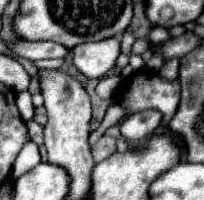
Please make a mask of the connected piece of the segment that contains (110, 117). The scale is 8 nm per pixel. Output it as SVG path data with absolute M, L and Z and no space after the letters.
M114 104L109 107L99 128L94 132L91 132L91 136L89 136L89 144L91 144L91 146L95 146L95 142L99 140L99 136L103 136L109 127L118 123L124 116L125 110L119 106L119 104Z

